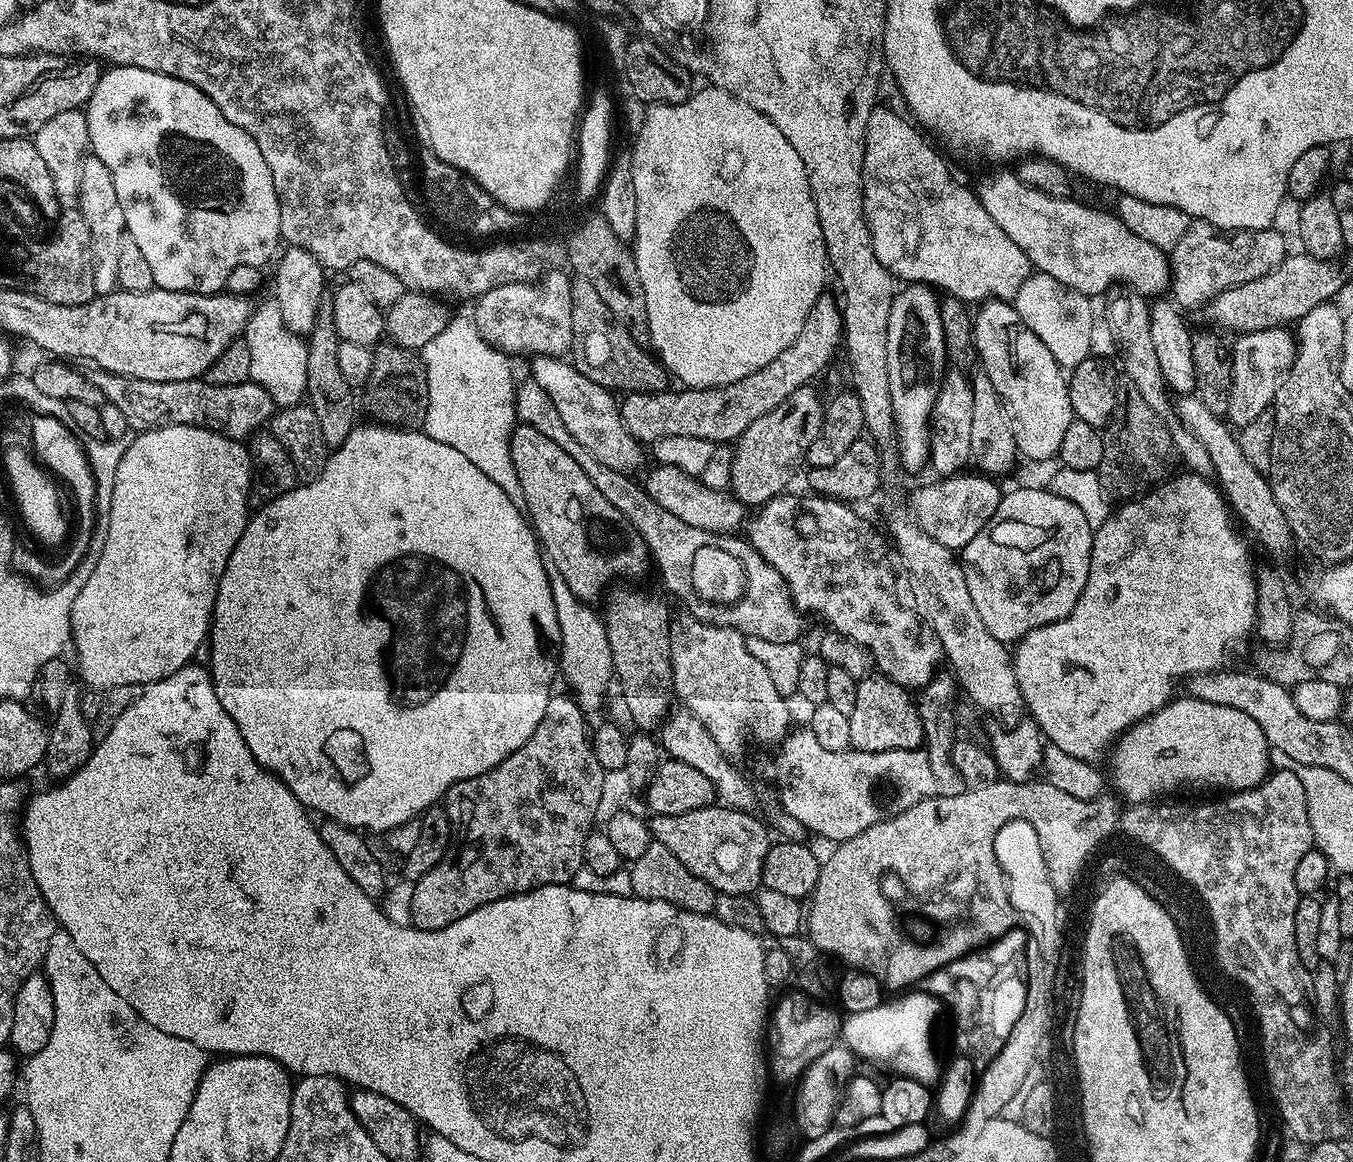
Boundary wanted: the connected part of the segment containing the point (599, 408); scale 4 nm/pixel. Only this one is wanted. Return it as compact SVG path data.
M555 356L535 357L531 361L531 379L536 380L546 394L550 394L550 402L554 402L554 410L558 410L562 426L566 426L566 430L570 430L570 434L582 442L587 455L598 458L601 469L612 474L636 474L644 456L646 460L646 452L640 441L628 432L626 422L620 417L617 397L609 389L598 386L598 382L586 378L579 367L576 369L566 361Z

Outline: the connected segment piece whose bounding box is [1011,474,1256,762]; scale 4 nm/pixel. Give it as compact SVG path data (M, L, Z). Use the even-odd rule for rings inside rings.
M1185 474L1173 475L1163 484L1143 493L1139 498L1133 498L1119 505L1120 509L1113 511L1108 521L1102 527L1095 529L1092 538L1092 565L1086 586L1080 595L1080 601L1074 610L1066 617L1053 624L1042 626L1038 630L1030 630L1023 640L1015 645L1011 653L1012 669L1024 696L1026 712L1036 725L1047 743L1056 744L1058 750L1066 750L1076 760L1085 762L1100 762L1106 753L1123 736L1128 728L1134 727L1140 720L1154 715L1167 706L1173 699L1176 683L1203 672L1215 672L1224 660L1224 651L1235 640L1253 631L1256 623L1256 578L1254 563L1248 557L1248 548L1242 537L1236 533L1232 525L1234 521L1230 505L1219 487L1207 475Z

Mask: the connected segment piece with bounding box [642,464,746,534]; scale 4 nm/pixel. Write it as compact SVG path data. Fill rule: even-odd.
M665 464L652 466L648 477L642 480L642 487L654 502L658 502L658 506L662 506L667 512L674 514L674 518L682 518L682 522L686 522L690 526L698 526L707 532L735 533L740 519L742 519L741 524L745 519L745 505L741 504L731 491L708 489L700 478L678 470L678 466L666 466Z

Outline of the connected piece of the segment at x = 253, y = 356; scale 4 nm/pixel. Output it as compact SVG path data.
M267 298L261 304L257 303L244 327L242 339L250 346L251 383L262 386L266 394L270 394L273 405L288 408L291 404L301 403L305 399L306 386L306 354L308 346L305 337L294 334L282 320L282 310L278 310L278 302Z

